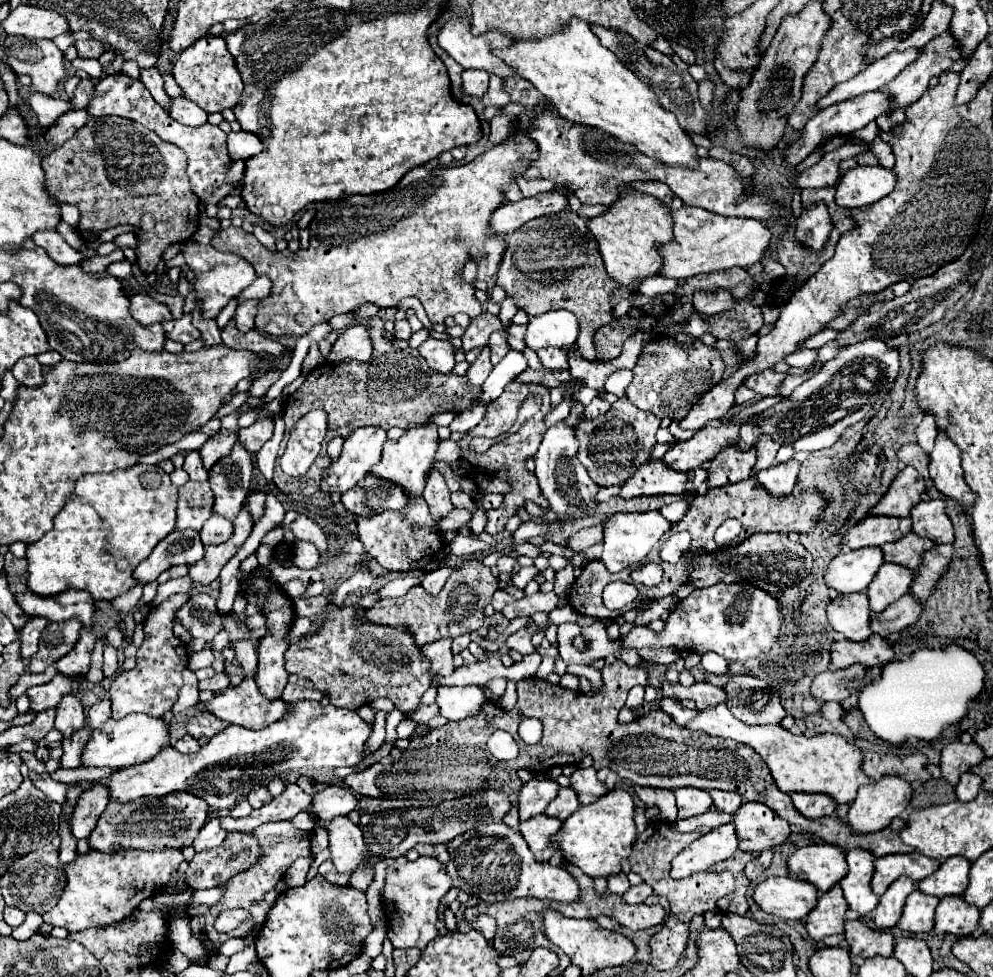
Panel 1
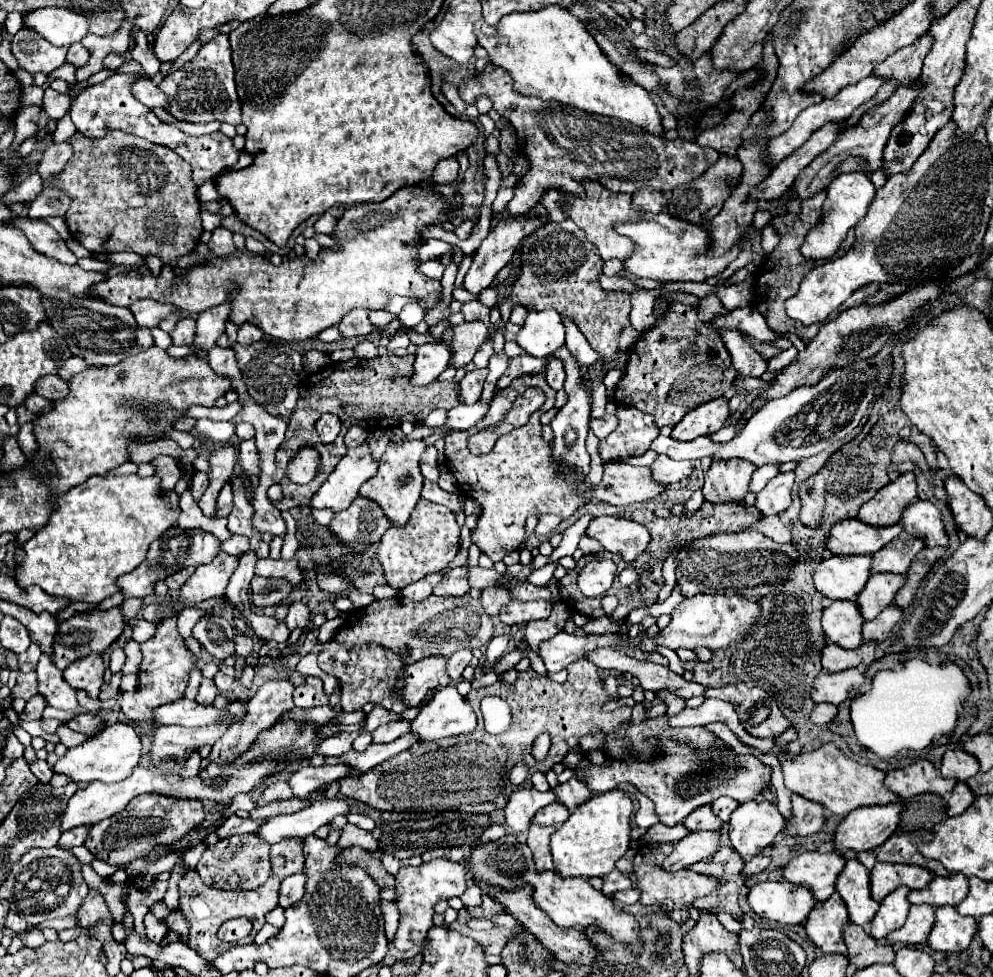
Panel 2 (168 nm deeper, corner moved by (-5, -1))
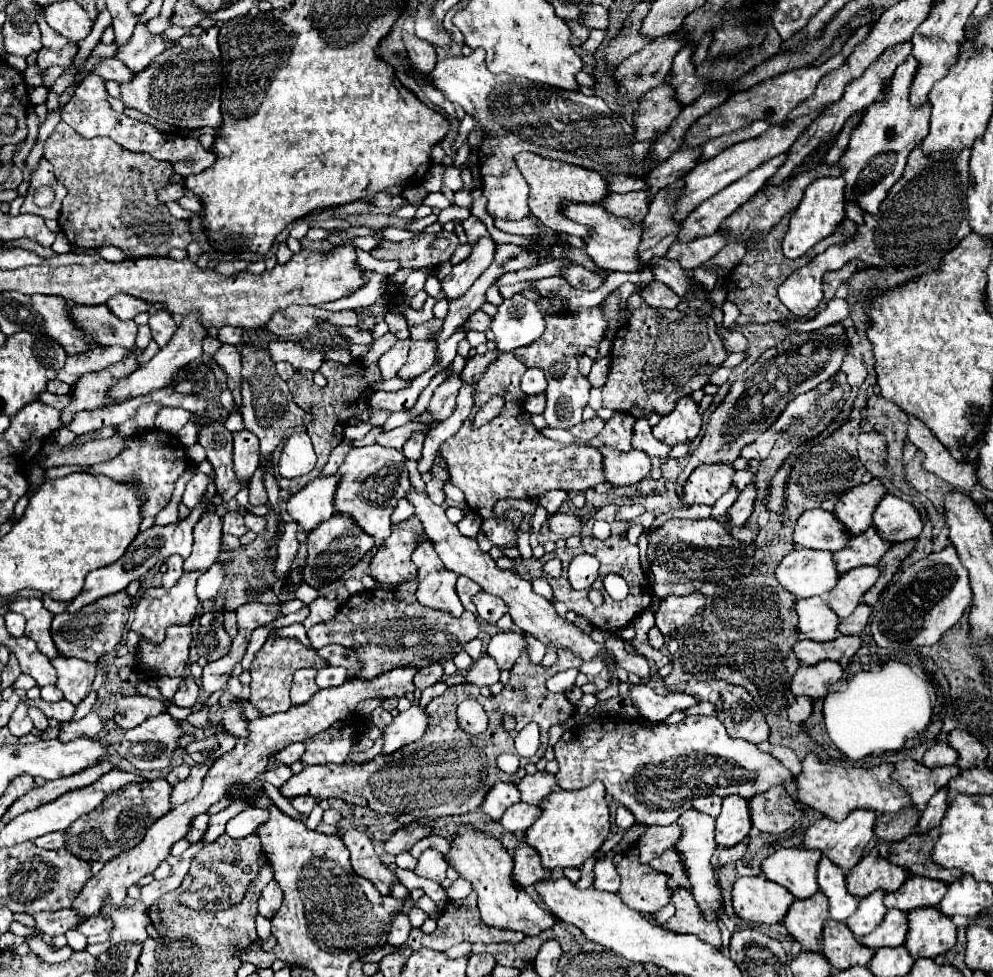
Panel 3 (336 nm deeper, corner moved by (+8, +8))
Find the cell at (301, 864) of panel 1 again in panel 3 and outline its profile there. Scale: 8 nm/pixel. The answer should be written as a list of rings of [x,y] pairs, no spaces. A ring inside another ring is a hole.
[[[271,880],[263,892],[261,892],[261,898],[259,898],[259,914],[263,918],[273,918],[275,912],[279,912],[281,908],[281,902],[283,902],[283,890],[279,888],[279,884],[275,880]]]

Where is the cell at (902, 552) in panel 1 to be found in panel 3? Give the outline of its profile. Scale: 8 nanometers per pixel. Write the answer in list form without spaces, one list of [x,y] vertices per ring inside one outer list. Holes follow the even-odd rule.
[[[867,528],[865,532],[861,532],[859,536],[851,536],[847,546],[839,552],[835,552],[835,566],[839,568],[839,574],[857,568],[857,566],[865,566],[865,564],[879,564],[881,556],[891,548],[889,542],[881,540],[879,534],[875,532],[875,528]]]

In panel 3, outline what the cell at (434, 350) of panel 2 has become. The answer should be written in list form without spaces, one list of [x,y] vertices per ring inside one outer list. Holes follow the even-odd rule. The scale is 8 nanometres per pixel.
[[[399,340],[389,352],[385,352],[377,366],[381,370],[381,376],[387,380],[387,378],[395,378],[397,370],[407,362],[407,352],[409,352],[409,340]]]

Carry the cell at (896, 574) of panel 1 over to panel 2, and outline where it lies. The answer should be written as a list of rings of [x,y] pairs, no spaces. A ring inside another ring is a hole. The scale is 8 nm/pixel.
[[[874,573],[868,579],[868,585],[860,593],[858,607],[862,611],[862,617],[866,621],[874,619],[882,609],[890,607],[894,603],[896,593],[904,587],[906,575],[896,575],[896,573]]]

